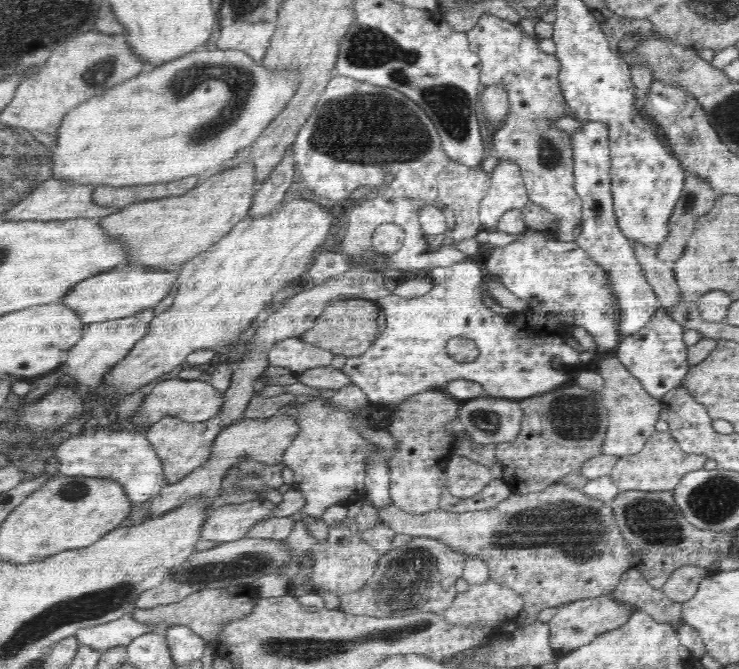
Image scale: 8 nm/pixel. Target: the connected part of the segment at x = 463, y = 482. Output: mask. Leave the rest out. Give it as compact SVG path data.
M455 454L447 465L448 483L446 489L457 499L467 499L478 494L494 476L490 468L480 465L470 458Z

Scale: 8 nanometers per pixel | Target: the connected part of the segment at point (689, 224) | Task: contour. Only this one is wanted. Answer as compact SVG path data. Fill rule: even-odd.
M685 173L682 194L668 220L668 237L656 248L660 260L676 262L682 256L698 218L712 210L718 195L708 181L696 174Z

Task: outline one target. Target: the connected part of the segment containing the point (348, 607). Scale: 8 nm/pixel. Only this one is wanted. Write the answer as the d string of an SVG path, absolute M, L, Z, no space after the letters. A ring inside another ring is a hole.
M412 537L410 542L404 544L404 546L393 547L392 550L381 555L372 578L368 580L368 583L362 589L338 595L341 602L339 610L344 611L346 614L376 618L398 617L423 612L439 613L455 600L456 593L458 593L456 591L456 582L463 577L464 563L465 554L453 551L438 539Z

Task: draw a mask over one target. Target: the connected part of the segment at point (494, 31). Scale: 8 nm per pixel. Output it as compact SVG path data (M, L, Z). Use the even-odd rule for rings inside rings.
M484 15L470 32L465 33L470 50L479 56L481 62L480 78L482 88L491 84L504 84L508 92L509 110L504 122L498 127L494 137L493 150L496 151L498 162L511 160L520 167L520 174L529 200L544 207L548 212L556 215L559 220L559 230L552 233L554 239L561 242L577 241L582 230L582 203L575 191L573 175L573 152L571 138L567 132L558 129L550 123L551 119L564 116L566 100L560 93L557 81L560 63L555 54L546 54L538 48L538 37L526 35L519 24L497 18L496 15Z

